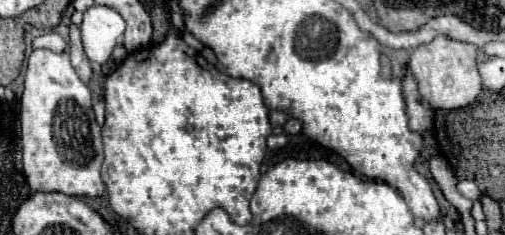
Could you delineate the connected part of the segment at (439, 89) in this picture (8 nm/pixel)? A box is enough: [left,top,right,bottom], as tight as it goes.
[410,35,482,109]

